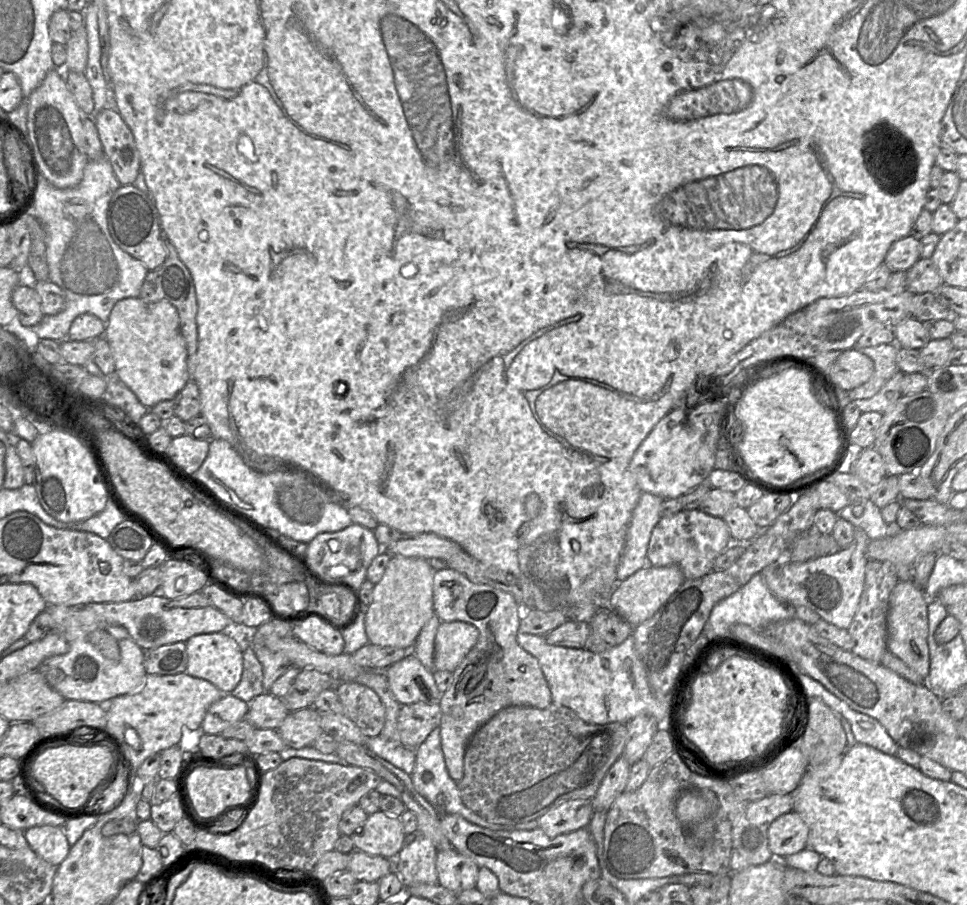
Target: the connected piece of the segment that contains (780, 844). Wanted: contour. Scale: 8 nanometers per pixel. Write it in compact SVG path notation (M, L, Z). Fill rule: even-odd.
M790 811L774 820L768 828L768 847L775 858L798 853L808 847L809 828L801 816Z

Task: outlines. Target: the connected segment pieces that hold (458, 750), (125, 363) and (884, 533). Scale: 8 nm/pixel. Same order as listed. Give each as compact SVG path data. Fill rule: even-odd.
M446 568L435 572L433 581L434 611L441 622L462 621L474 625L479 631L476 644L453 672L453 682L441 694L439 705L442 712L440 721L441 747L450 777L459 782L464 776L464 756L470 739L475 732L493 718L500 710L511 706L529 706L546 709L552 703L549 685L538 660L517 643L517 634L523 609L516 599L507 592L486 584L471 582L465 575Z
M140 297L118 301L111 311L104 337L114 356L115 372L147 408L164 400L173 400L190 381L187 346L180 330L179 314L168 301L147 302Z
M867 499L851 501L850 504L836 514L838 514L839 518L848 521L854 527L862 529L870 540L885 538L903 531L897 524L887 524L882 518L881 509ZM854 505L863 506L864 513L862 516L855 517L852 514Z

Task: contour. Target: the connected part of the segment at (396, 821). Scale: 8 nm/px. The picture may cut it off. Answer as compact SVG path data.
M380 810L368 815L364 825L350 836L355 850L388 859L396 858L405 838L400 818Z

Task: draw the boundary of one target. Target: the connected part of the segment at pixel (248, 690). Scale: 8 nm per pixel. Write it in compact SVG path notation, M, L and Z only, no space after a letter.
M246 647L243 653L243 672L237 687L232 691L236 698L249 703L256 696L264 693L263 667L253 647Z

